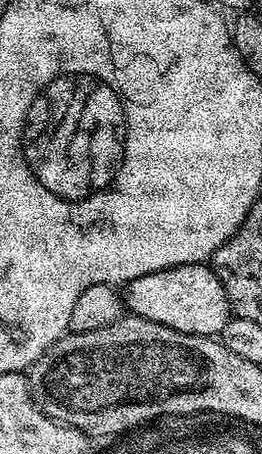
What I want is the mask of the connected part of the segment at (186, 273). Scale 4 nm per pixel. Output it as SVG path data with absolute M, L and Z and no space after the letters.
M207 263L183 264L129 280L123 289L122 300L133 316L195 336L215 337L233 315L226 290Z

